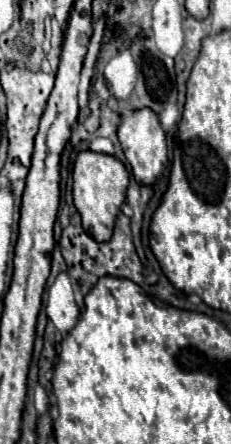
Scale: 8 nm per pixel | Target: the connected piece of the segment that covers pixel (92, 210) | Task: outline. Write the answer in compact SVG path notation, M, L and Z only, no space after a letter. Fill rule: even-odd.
M85 150L77 156L73 166L73 202L81 214L83 230L97 242L107 242L113 236L113 226L119 216L119 208L125 202L127 186L129 172L121 160L107 154L95 154L91 150Z

